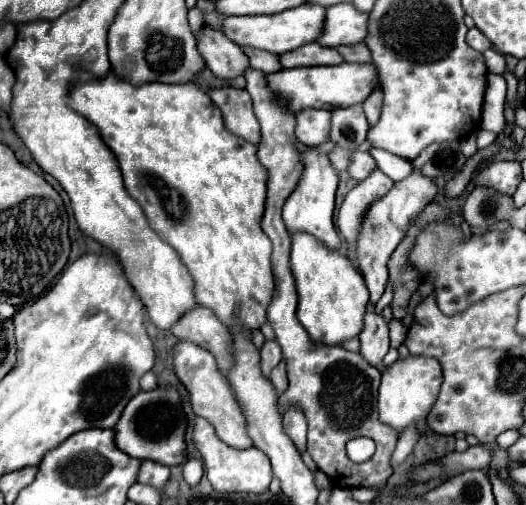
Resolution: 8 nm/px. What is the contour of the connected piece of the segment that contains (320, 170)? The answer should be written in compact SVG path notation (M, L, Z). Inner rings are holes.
M328 141L321 146L309 148L307 152L301 154L301 162L303 162L303 174L301 180L297 184L297 188L291 192L291 196L287 198L285 206L283 206L283 220L289 232L307 232L317 236L325 246L339 250L341 248L341 238L337 236L337 230L333 226L333 210L335 210L335 192L337 192L337 184L339 184L339 176L337 170L331 166L329 153L335 144Z

